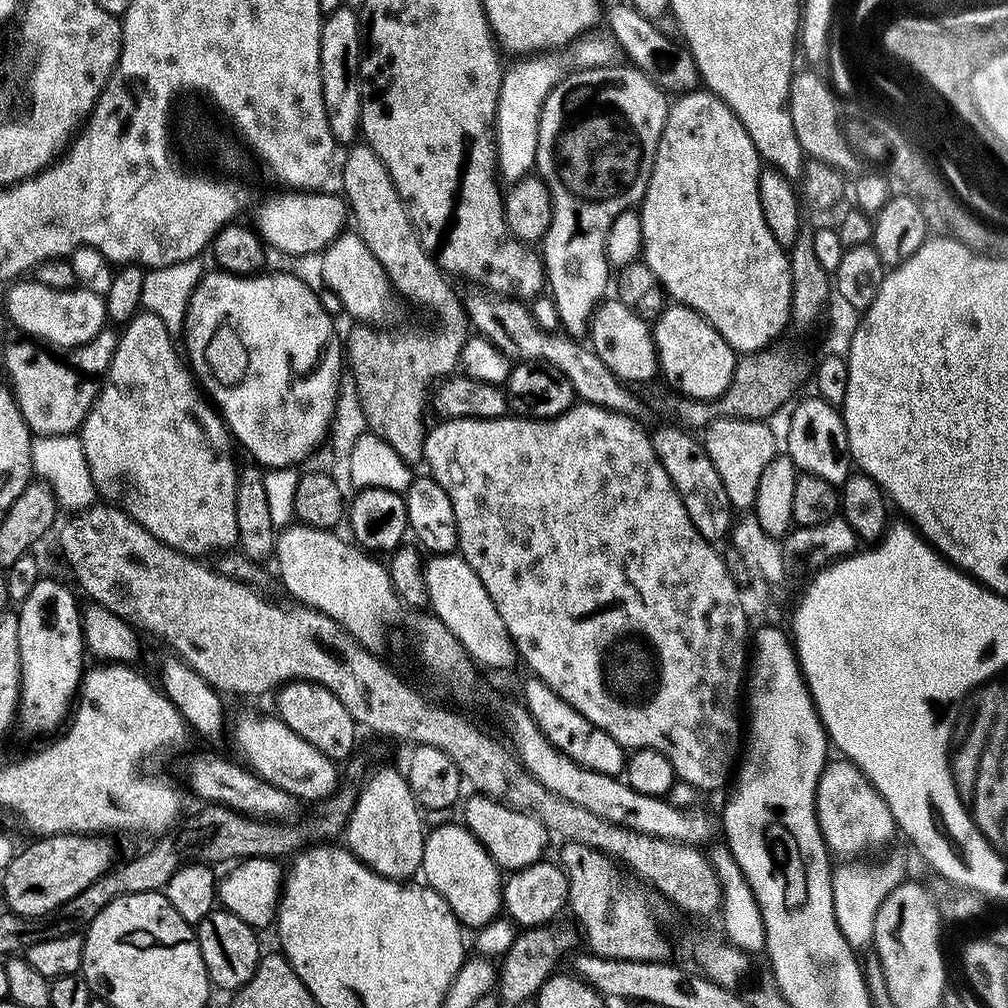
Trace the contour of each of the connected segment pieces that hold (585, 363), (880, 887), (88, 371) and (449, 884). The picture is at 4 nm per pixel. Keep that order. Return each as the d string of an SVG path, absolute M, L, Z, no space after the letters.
M480 290L472 291L476 292L470 293L468 297L465 295L462 300L464 311L468 314L469 325L479 335L486 337L490 342L494 342L494 346L498 346L498 350L502 350L513 361L543 362L550 365L551 368L557 368L559 372L566 374L566 378L570 378L570 382L576 391L577 401L593 404L594 406L602 406L606 410L621 412L623 416L633 418L640 418L640 415L643 414L644 404L632 393L635 391L625 381L618 379L610 370L610 366L606 366L606 362L602 362L602 358L598 358L598 354L592 351L587 343L581 342L579 339L567 334L561 334L559 331L547 332L542 330L542 326L538 326L538 322L534 322L531 307L523 300L513 300L506 296L485 294Z
M848 860L838 864L832 871L831 897L834 898L836 925L842 930L849 945L857 950L869 947L874 932L874 918L878 907L900 883L903 883L903 870L884 868L878 864L866 864L864 860Z
M105 330L98 333L90 342L60 351L53 350L35 338L16 339L20 340L8 340L4 344L4 372L8 375L7 383L30 432L36 436L73 435L84 423L89 405L94 399L94 384L92 388L92 380L88 376L99 377L108 371L108 361L116 352L117 333Z
M463 823L438 824L425 835L420 872L423 883L448 903L465 929L481 928L501 915L504 903L502 870Z

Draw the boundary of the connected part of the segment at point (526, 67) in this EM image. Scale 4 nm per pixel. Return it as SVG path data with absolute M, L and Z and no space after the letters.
M532 54L515 61L512 69L503 73L500 81L500 97L496 107L496 166L505 181L521 180L536 166L538 146L538 122L546 98L564 79L566 67L552 54Z

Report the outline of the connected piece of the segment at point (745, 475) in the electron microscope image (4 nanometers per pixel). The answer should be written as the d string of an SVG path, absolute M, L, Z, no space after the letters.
M722 417L712 420L703 429L702 443L710 462L714 462L714 470L718 470L718 478L722 478L722 486L726 486L726 498L730 498L733 509L755 509L758 482L762 478L762 470L778 455L776 436L772 433L771 423L764 420L746 420L738 417Z

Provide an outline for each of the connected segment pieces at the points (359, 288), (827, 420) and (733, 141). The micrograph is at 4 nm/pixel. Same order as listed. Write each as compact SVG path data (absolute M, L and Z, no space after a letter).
M355 230L341 232L340 236L334 238L334 242L330 242L330 246L324 249L319 260L320 276L324 279L323 287L338 294L344 312L352 315L356 322L380 326L385 323L384 319L387 316L395 314L398 300L392 291L386 270L382 270L382 262L374 258L370 246L362 242L362 238Z
M809 395L809 400L804 400L792 412L788 420L788 448L786 454L797 466L801 473L809 472L818 478L826 478L826 482L834 485L843 484L853 467L851 456L848 455L848 439L846 438L846 426L841 409L837 405L821 400L819 396Z
M693 90L675 99L658 142L648 189L638 205L644 243L642 260L673 301L706 317L737 353L757 352L775 341L772 339L790 324L792 314L788 252L770 234L758 194L762 161L756 143L746 134L746 126L715 93Z

